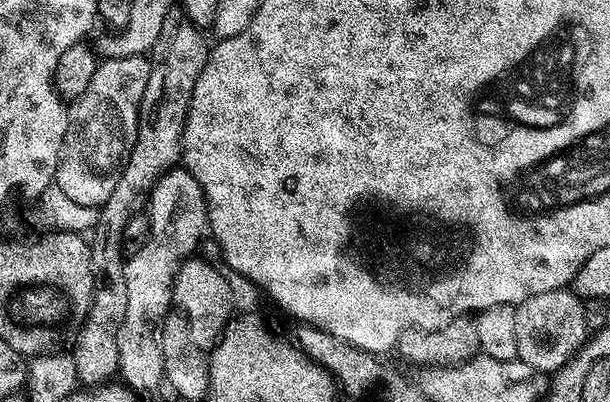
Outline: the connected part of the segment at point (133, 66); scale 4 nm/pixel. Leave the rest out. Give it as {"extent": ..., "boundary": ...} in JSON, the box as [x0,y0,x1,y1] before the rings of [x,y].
{"extent":[54,55,152,208],"boundary":[[[145,55],[104,58],[82,96],[68,106],[68,127],[60,149],[54,184],[77,204],[97,208],[114,192],[120,171],[132,152],[140,127],[140,101],[150,80],[152,63]]]}

